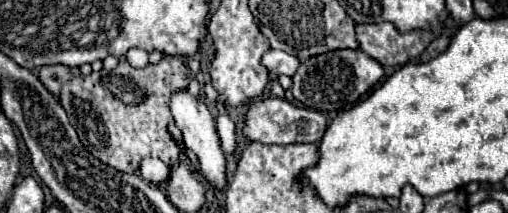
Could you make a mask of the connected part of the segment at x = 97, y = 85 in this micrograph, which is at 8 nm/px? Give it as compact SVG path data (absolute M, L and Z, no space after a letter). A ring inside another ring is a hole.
M163 57L161 63L147 65L145 69L133 69L125 59L121 59L113 71L103 69L103 71L91 73L91 75L77 73L69 83L63 85L59 101L65 109L71 125L75 127L81 143L93 157L115 167L117 171L135 173L139 169L139 161L143 161L143 157L159 157L167 165L175 165L179 161L179 147L177 147L177 143L173 143L173 137L167 129L175 121L171 117L169 101L171 101L173 93L187 89L187 85L189 85L189 69L177 57ZM121 99L135 99L135 105L127 105Z

